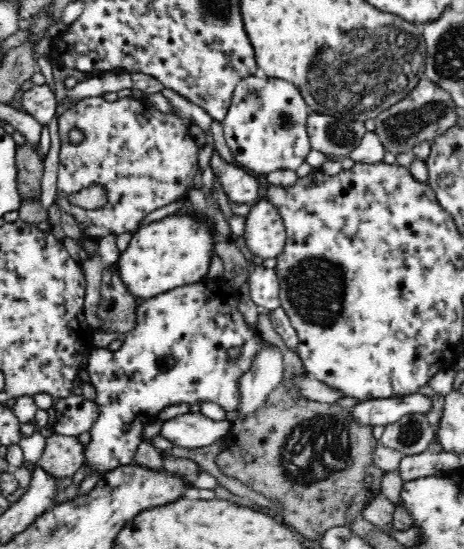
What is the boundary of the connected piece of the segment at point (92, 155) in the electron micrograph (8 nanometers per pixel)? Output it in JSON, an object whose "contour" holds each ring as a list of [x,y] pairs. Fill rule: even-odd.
{"contour":[[[132,96],[124,97],[124,99],[118,98],[116,101],[106,101],[103,97],[86,97],[86,99],[82,99],[82,101],[74,103],[70,109],[66,109],[66,111],[59,116],[59,174],[57,177],[55,205],[63,212],[63,214],[66,213],[74,217],[83,232],[84,238],[98,240],[111,232],[118,235],[121,232],[135,231],[138,228],[137,226],[139,225],[139,222],[146,215],[157,209],[166,207],[166,205],[169,205],[170,203],[177,202],[188,195],[190,183],[192,183],[192,179],[194,179],[194,177],[196,177],[196,173],[198,173],[197,163],[199,150],[194,137],[190,135],[190,126],[191,125],[188,121],[182,119],[182,117],[180,117],[175,111],[162,111],[149,105],[144,100],[133,99]],[[74,129],[82,133],[82,141],[78,141],[78,143],[74,143],[74,141],[70,139],[70,131],[74,131]],[[90,183],[104,185],[104,187],[107,187],[107,190],[110,191],[110,203],[108,203],[104,209],[98,209],[98,211],[86,210],[84,207],[76,206],[74,203],[70,202],[70,195],[72,195],[72,193],[82,191],[82,189],[84,189],[84,187],[88,187]]]}

